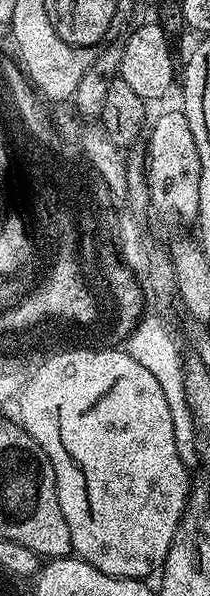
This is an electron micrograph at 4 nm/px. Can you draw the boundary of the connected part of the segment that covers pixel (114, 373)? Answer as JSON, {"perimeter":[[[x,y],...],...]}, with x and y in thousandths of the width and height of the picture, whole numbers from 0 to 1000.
{"perimeter":[[[357,586],[348,589],[286,589],[267,596],[214,601],[143,624],[143,638],[100,646],[81,658],[86,676],[81,708],[143,728],[210,753],[229,773],[248,773],[248,787],[267,800],[267,827],[286,841],[286,861],[305,861],[305,874],[324,874],[324,894],[343,901],[343,924],[367,936],[433,945],[476,961],[548,965],[557,971],[690,973],[729,953],[733,956],[776,943],[819,908],[867,881],[867,864],[886,859],[886,844],[905,839],[914,809],[890,772],[838,760],[838,727],[819,720],[819,693],[800,693],[800,673],[781,673],[781,653],[762,653],[762,639],[667,612],[590,586],[510,586],[500,589],[414,589]]]}

